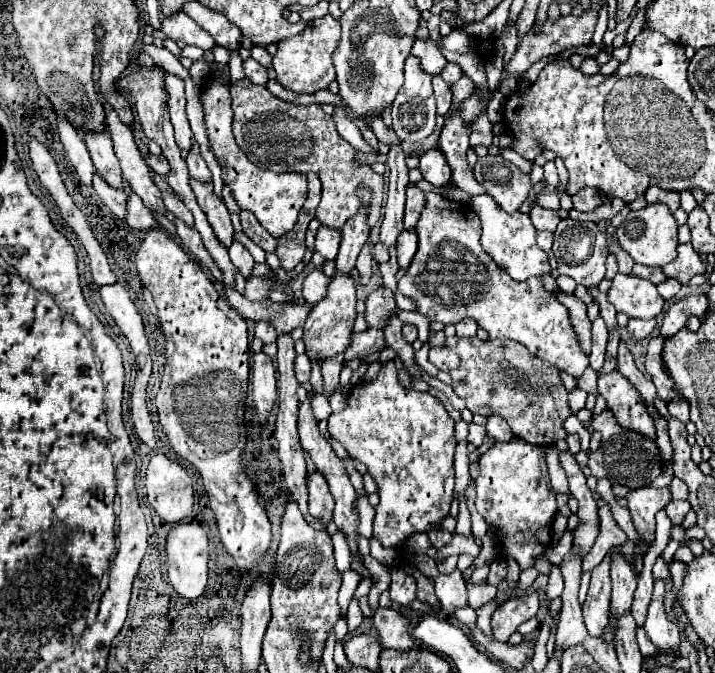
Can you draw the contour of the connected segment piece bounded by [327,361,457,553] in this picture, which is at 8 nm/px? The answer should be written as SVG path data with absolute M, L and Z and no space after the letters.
M393 361L385 363L375 381L357 383L349 393L349 403L341 413L329 417L327 429L333 439L337 439L353 459L363 461L369 467L369 473L377 481L381 503L377 505L377 515L373 523L373 537L377 537L385 547L395 547L399 553L405 549L405 541L417 531L429 531L449 515L449 505L453 501L453 451L455 451L455 433L453 419L445 411L439 399L429 393L419 393L405 389L397 381L397 367Z

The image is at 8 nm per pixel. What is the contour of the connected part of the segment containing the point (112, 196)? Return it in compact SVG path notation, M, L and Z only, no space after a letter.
M95 173L95 177L93 177L93 189L95 189L95 193L101 197L101 201L113 211L115 217L125 219L125 215L127 215L125 197L127 197L127 193L125 193L123 189L115 189L115 187L107 185L101 177L97 177L97 173Z

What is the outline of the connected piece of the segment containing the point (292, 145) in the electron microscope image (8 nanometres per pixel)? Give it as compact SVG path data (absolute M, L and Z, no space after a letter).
M245 79L231 85L231 99L235 113L233 133L237 145L245 151L249 161L267 171L315 171L319 175L323 183L323 199L317 207L317 219L321 221L321 225L341 229L349 217L355 216L359 209L359 197L355 189L359 183L369 185L373 191L369 225L377 225L381 217L385 181L371 167L355 167L355 149L345 139L341 139L331 115L323 113L319 105L301 107L277 99L265 87Z

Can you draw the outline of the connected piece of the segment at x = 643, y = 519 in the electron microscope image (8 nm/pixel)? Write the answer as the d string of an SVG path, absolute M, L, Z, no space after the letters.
M643 487L627 493L627 507L631 511L633 523L639 531L639 535L647 541L647 545L653 545L655 541L655 515L657 511L665 509L665 505L671 501L669 487Z

